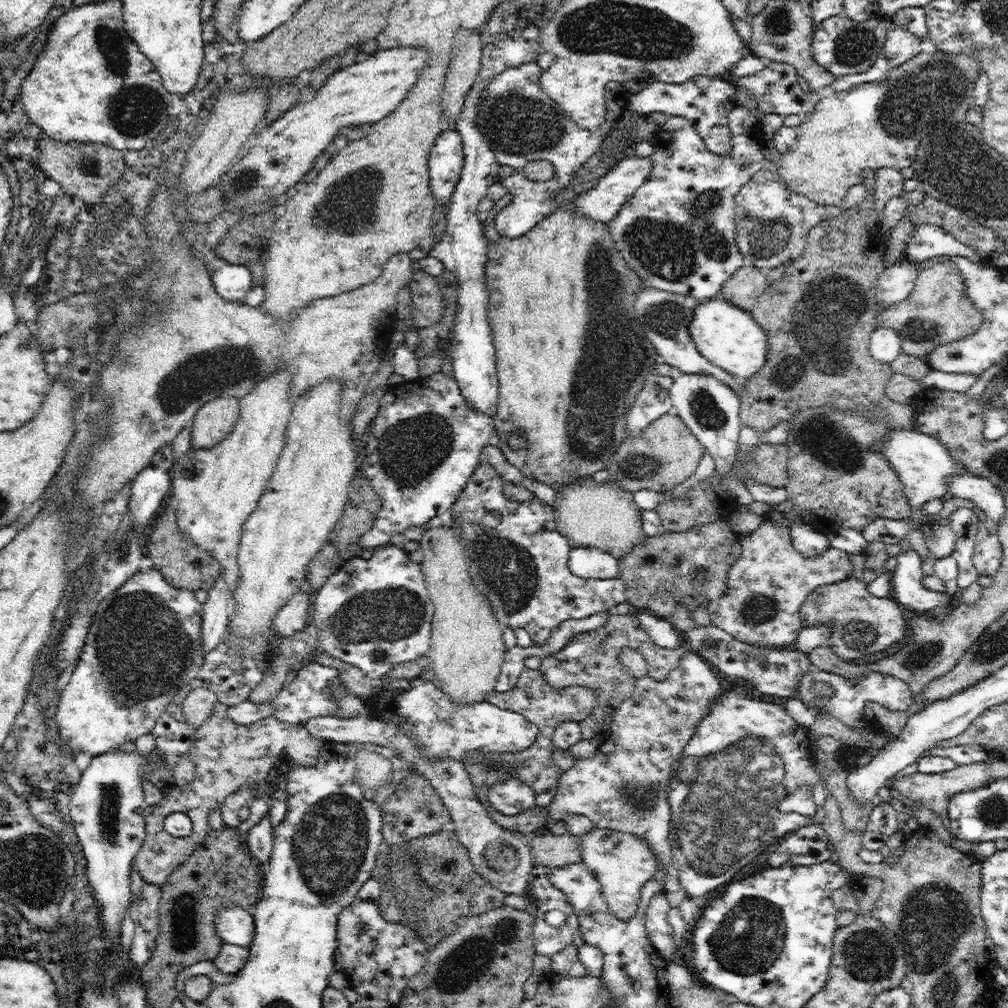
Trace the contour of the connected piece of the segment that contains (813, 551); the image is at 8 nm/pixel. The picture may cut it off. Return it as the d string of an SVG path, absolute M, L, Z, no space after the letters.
M800 515L789 524L792 546L804 557L824 554L830 548L828 535L814 529Z

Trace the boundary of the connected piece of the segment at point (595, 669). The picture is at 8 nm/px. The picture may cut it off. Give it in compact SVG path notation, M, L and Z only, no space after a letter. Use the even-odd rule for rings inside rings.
M613 611L608 614L608 620L604 622L604 626L574 636L560 652L542 659L539 671L550 686L563 691L574 686L586 686L596 691L596 708L592 714L588 714L584 720L579 722L582 739L594 738L599 735L608 736L618 705L633 693L635 680L623 669L619 659L624 647L638 651L640 657L646 660L646 673L656 681L664 680L672 672L672 669L676 668L688 649L684 638L678 642L678 648L658 646L640 625L636 612L618 614Z

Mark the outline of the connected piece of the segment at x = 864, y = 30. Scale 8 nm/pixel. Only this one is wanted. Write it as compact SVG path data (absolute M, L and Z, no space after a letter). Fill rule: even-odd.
M843 15L832 16L822 22L822 28L814 26L812 44L810 44L812 57L835 77L866 72L876 62L883 49L887 32L892 28L892 21L886 21L883 18L856 22Z

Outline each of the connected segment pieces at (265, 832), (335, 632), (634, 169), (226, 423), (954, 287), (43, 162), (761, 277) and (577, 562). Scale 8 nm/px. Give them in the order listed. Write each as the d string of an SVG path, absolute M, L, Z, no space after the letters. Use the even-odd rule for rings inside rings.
M269 816L262 818L262 821L249 830L246 845L249 854L256 860L263 869L267 868L272 852L275 828L272 827Z
M393 544L372 550L370 559L354 558L342 564L334 576L317 590L313 600L312 624L317 628L319 650L358 666L364 674L378 681L394 666L426 655L431 643L435 608L429 597L421 563L410 560L409 554Z
M622 156L595 187L581 192L575 199L571 200L571 205L575 208L575 212L579 212L580 216L609 224L616 218L617 212L622 208L624 202L633 195L633 192L636 192L641 184L644 184L652 167L653 160L650 157Z
M234 396L216 398L202 404L191 426L191 449L208 449L221 444L240 418L240 403Z
M951 258L936 264L926 264L926 268L919 272L908 299L880 311L879 326L898 333L904 354L926 358L934 348L962 340L976 332L982 326L982 315L968 299L962 273Z
M42 130L39 132L39 138L41 147L37 152L36 161L45 176L56 180L66 196L76 195L87 206L99 203L109 186L116 184L125 173L126 161L122 157L122 151L116 148L94 142L54 141Z
M745 263L724 282L721 292L729 304L750 312L767 288L766 271Z
M596 547L571 549L567 562L572 574L582 579L605 580L618 577L618 559Z

